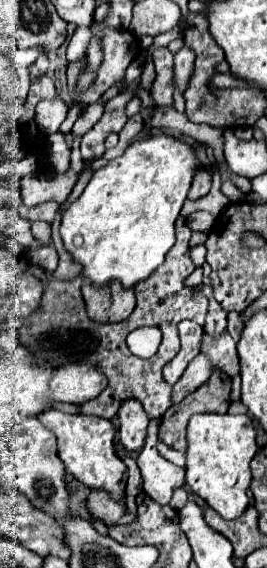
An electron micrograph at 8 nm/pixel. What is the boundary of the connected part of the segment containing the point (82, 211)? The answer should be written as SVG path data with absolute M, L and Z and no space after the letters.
M150 135L130 145L120 157L108 161L106 167L96 171L86 185L84 193L68 207L60 223L60 235L66 249L74 255L74 261L82 263L84 277L94 285L108 285L118 279L126 287L134 287L146 279L158 265L162 265L166 253L174 245L174 221L186 201L188 189L196 171L202 169L194 149L184 141L170 135Z

